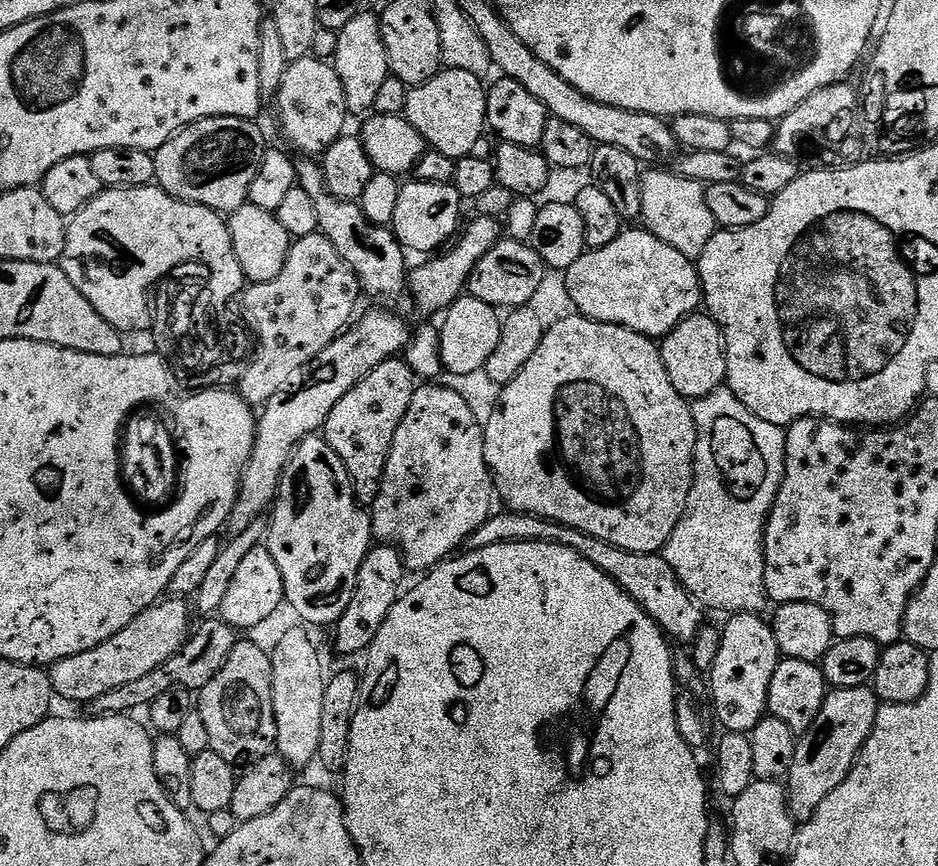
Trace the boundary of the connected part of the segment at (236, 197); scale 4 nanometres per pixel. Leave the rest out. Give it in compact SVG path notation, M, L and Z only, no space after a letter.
M215 116L184 128L156 153L155 183L182 202L206 206L221 214L237 212L248 203L250 186L264 161L264 132L256 120Z

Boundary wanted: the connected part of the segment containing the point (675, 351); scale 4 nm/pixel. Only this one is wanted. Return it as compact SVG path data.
M707 314L687 316L669 336L663 337L659 349L666 374L670 374L670 382L674 382L674 390L678 390L678 394L689 401L702 399L727 381L728 355L724 352L724 335Z

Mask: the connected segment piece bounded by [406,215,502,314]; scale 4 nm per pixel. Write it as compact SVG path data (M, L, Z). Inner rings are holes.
M477 215L475 219L476 221L469 228L467 225L463 229L462 235L447 251L437 255L435 258L429 259L432 261L429 264L422 265L421 268L413 267L411 269L406 284L410 289L410 296L412 292L417 306L422 311L437 312L437 314L440 314L447 310L465 291L468 279L472 277L472 271L478 266L478 262L495 244L500 243L502 233L500 233L501 221L499 219L482 215Z

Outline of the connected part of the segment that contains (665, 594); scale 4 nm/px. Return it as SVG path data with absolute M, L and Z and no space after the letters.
M497 511L489 516L485 524L473 530L472 535L466 541L469 549L485 548L491 544L512 544L516 540L546 540L549 544L561 544L572 548L594 566L598 566L612 580L617 580L620 587L630 594L630 598L634 598L634 602L638 602L638 606L643 612L660 627L665 637L671 638L673 641L676 639L684 646L691 645L695 640L696 633L702 627L701 609L684 589L682 582L674 574L670 562L666 562L663 555L654 552L634 554L621 548L615 548L613 544L596 540L582 530L574 530L570 526L556 524L553 520L544 520L540 516L528 516L525 512L503 511Z

